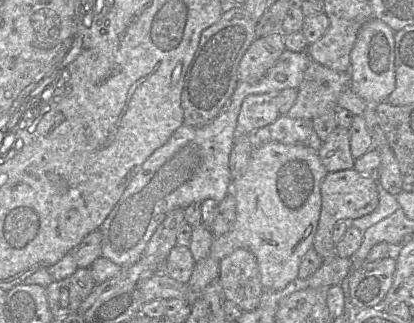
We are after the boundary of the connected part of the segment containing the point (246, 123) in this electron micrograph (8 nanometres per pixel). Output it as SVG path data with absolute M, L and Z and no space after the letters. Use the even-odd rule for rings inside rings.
M276 94L249 95L242 102L238 114L238 133L249 134L271 124L279 116Z

